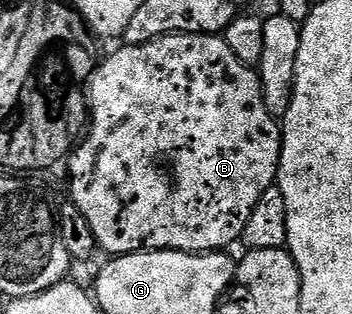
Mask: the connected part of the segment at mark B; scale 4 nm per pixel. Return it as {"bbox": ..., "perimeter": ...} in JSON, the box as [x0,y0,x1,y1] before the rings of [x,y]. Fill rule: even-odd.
{"bbox":[69,34,283,256],"perimeter":[[[166,34],[163,38],[155,38],[152,42],[146,42],[140,46],[123,44],[120,47],[120,50],[113,51],[104,62],[102,59],[98,63],[99,71],[95,73],[95,134],[91,134],[91,142],[87,142],[87,146],[83,146],[83,150],[79,150],[79,158],[76,158],[75,163],[69,168],[69,179],[71,178],[70,201],[75,203],[75,207],[81,212],[81,216],[85,216],[85,220],[89,220],[89,228],[93,228],[96,247],[105,249],[112,256],[142,254],[145,250],[176,250],[177,252],[189,252],[190,254],[226,251],[231,248],[227,246],[236,245],[240,241],[249,221],[249,216],[253,213],[253,208],[256,207],[261,196],[265,195],[266,190],[276,185],[279,177],[279,157],[283,151],[283,132],[280,123],[265,108],[263,83],[259,81],[258,73],[252,67],[241,64],[241,60],[237,60],[237,56],[233,56],[229,44],[225,44],[225,40],[217,34]]]}

